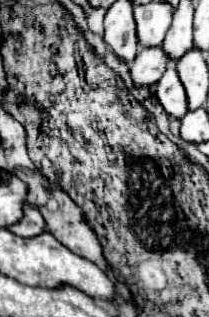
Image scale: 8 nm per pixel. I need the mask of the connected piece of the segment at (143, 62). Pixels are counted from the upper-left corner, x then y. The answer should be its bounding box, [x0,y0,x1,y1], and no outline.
[129,47,167,87]

